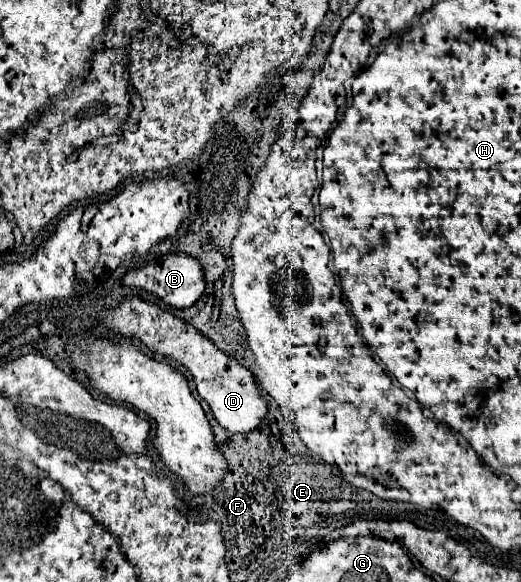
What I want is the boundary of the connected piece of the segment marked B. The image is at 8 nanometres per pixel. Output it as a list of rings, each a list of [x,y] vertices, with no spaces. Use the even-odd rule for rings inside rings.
[[[178,253],[178,255],[168,255],[158,263],[150,263],[146,267],[128,271],[122,279],[122,285],[132,287],[136,291],[138,289],[148,291],[148,293],[156,295],[158,299],[162,299],[166,305],[174,307],[174,309],[188,309],[196,303],[196,299],[204,291],[204,275],[202,275],[202,267],[196,259],[192,259],[184,253]]]

